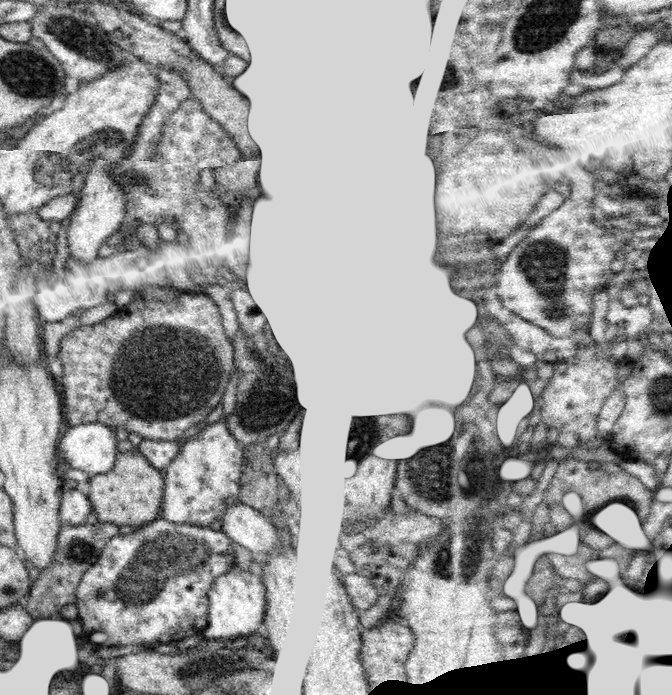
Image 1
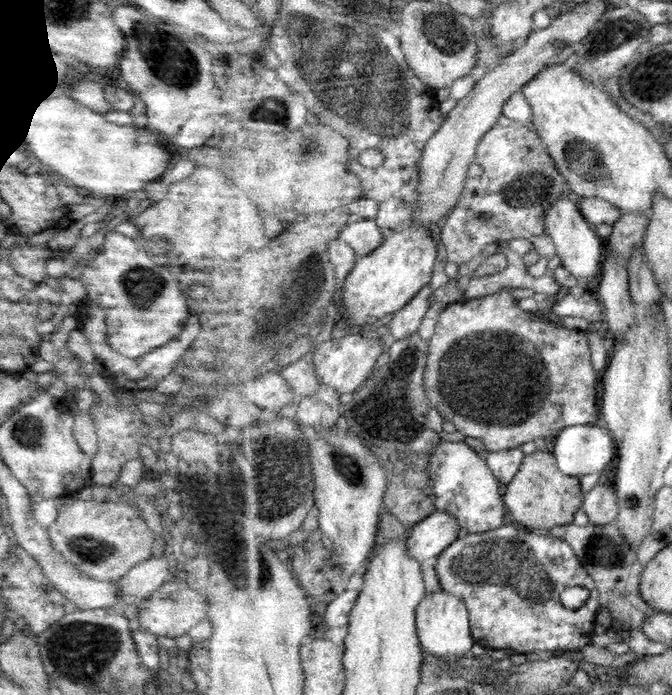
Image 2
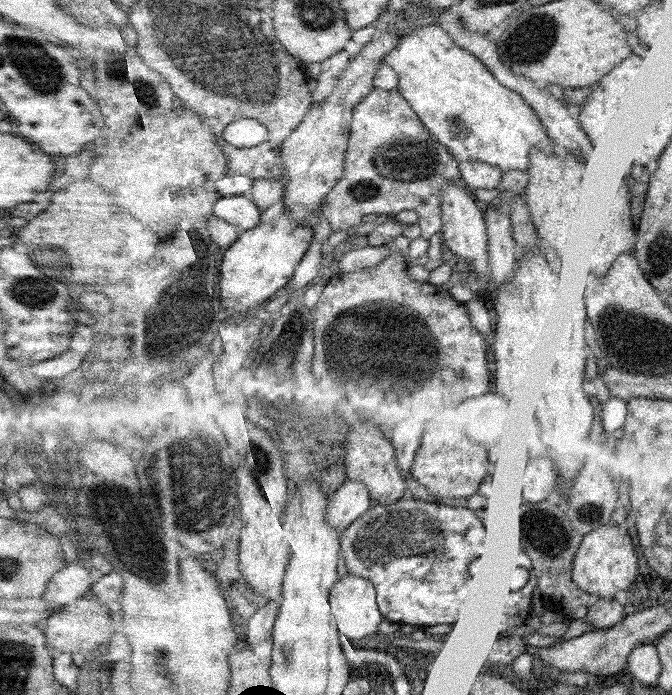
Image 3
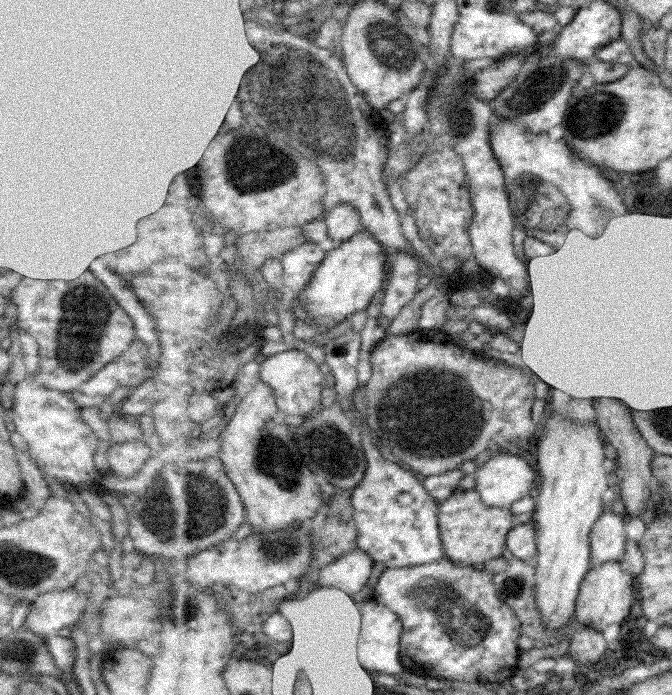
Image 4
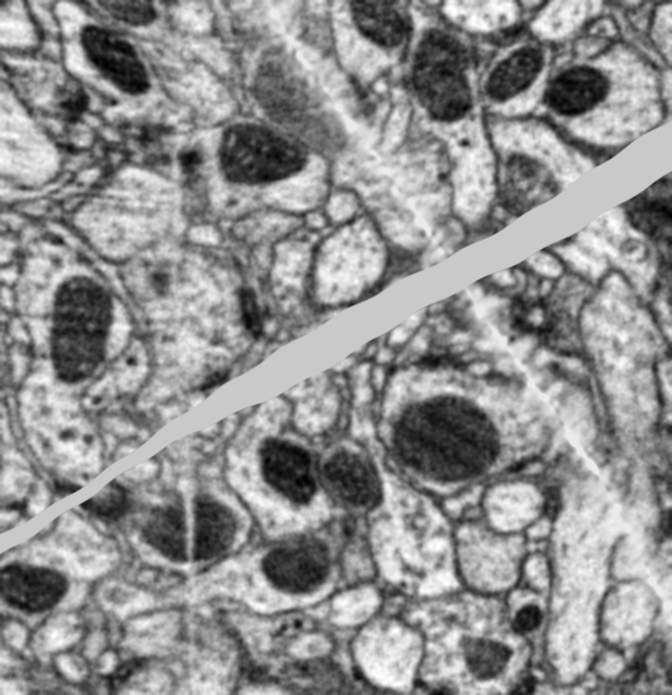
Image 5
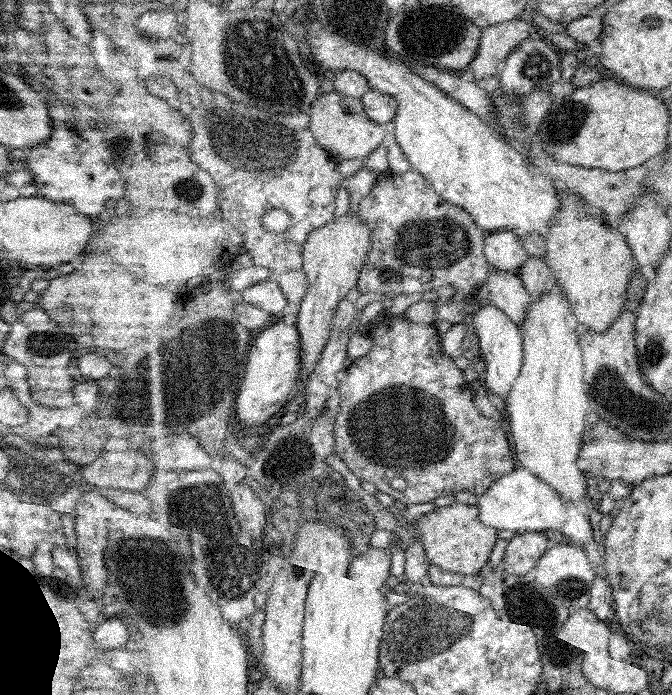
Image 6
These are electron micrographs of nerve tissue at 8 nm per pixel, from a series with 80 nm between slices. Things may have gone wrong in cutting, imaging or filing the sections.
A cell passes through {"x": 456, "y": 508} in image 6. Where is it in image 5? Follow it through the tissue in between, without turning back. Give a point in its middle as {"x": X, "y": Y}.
{"x": 491, "y": 563}

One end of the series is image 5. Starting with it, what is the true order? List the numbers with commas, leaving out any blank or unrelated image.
5, 4, 1, 2, 3, 6

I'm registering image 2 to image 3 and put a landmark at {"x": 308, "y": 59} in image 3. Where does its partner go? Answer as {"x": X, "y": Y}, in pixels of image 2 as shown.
{"x": 437, "y": 84}

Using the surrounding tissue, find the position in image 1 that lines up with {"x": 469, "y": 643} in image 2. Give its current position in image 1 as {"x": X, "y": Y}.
{"x": 212, "y": 631}

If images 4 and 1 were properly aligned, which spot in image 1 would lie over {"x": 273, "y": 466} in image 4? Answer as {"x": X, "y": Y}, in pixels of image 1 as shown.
{"x": 362, "y": 433}

